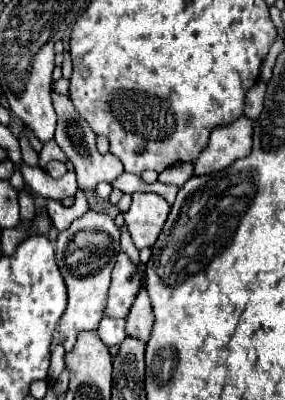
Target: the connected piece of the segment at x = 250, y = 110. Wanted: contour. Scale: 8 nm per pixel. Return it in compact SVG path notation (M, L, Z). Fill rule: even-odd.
M259 81L249 93L247 93L247 99L245 99L245 117L255 121L263 109L263 97L265 97L265 83Z

